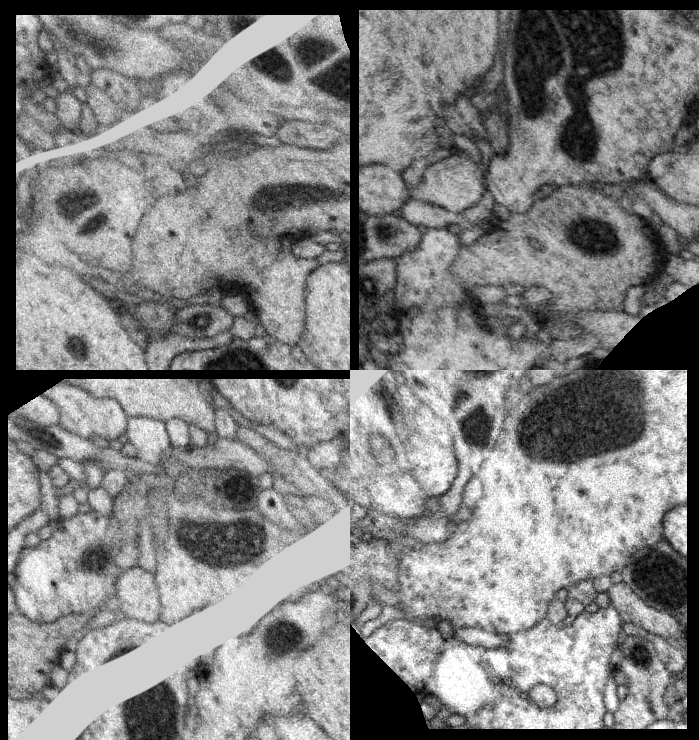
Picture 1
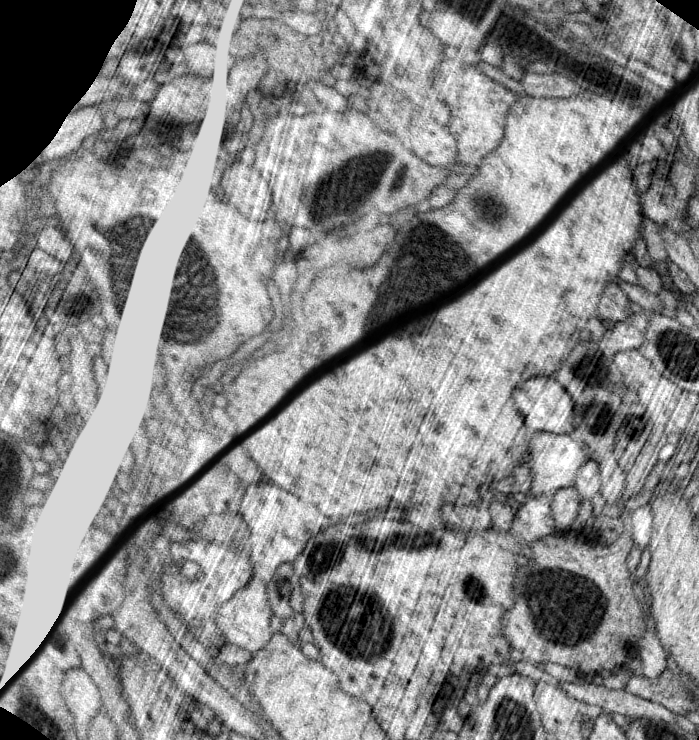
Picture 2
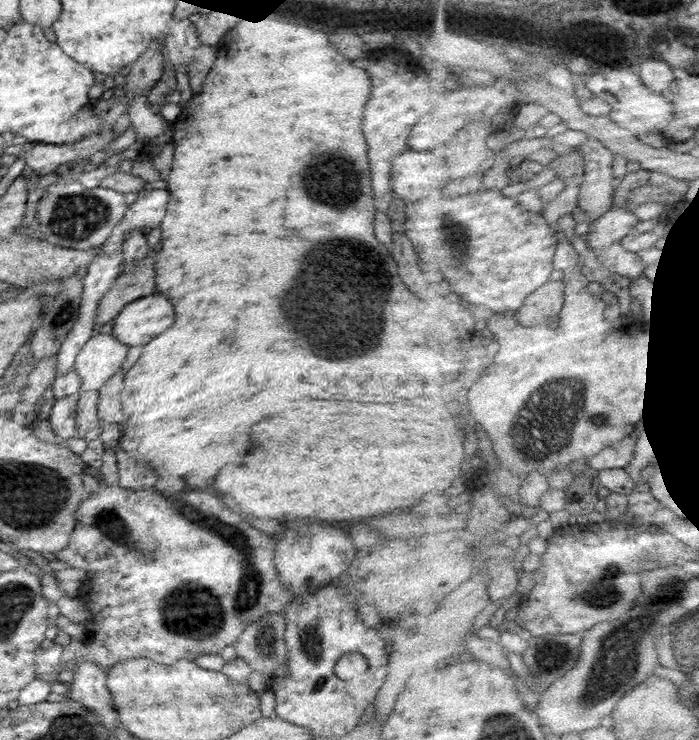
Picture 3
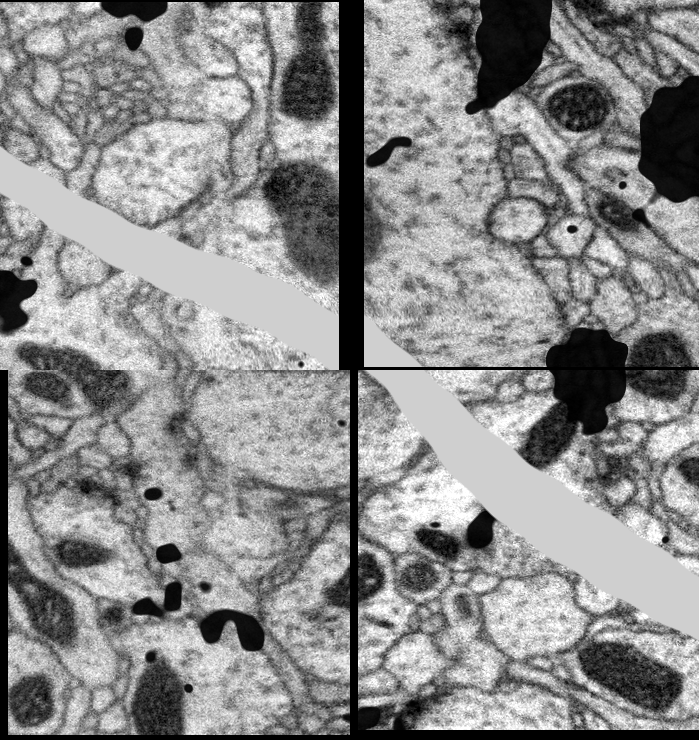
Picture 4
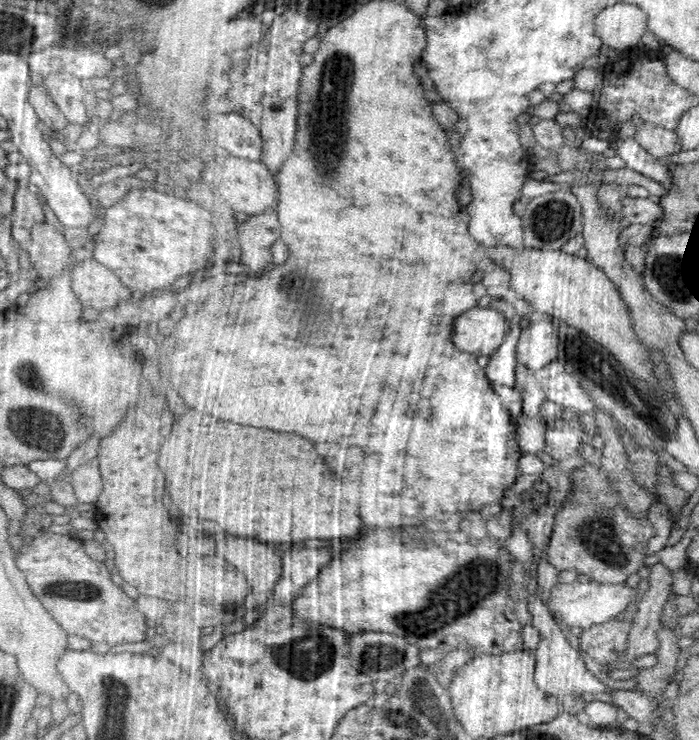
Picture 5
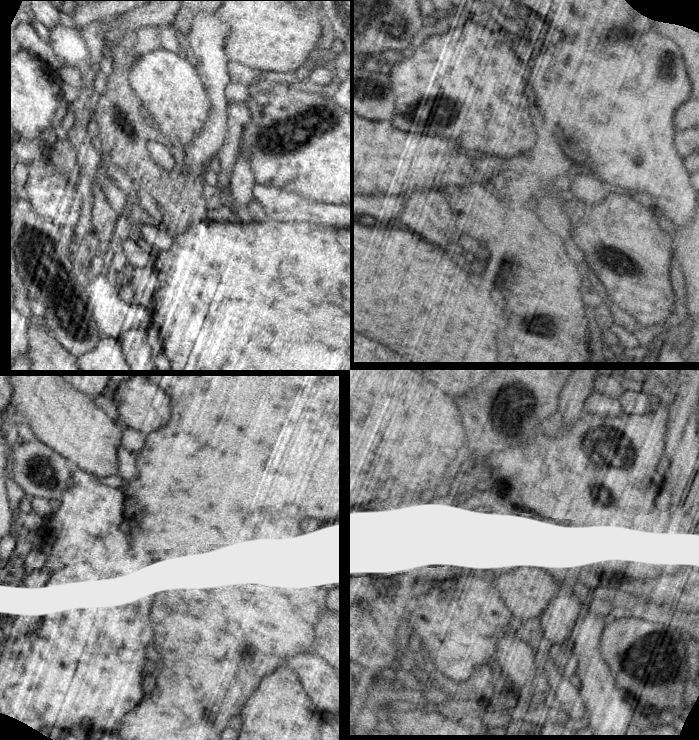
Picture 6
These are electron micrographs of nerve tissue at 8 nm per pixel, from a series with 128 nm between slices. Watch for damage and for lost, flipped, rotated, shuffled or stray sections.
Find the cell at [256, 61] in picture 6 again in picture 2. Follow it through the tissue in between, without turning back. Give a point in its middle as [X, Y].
[303, 700]

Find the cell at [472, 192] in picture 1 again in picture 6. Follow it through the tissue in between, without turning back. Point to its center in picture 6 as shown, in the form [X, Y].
[104, 364]

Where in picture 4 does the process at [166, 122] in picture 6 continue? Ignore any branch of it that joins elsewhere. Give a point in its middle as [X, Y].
[668, 439]

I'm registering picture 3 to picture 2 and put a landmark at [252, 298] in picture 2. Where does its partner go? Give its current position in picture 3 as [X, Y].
[494, 392]

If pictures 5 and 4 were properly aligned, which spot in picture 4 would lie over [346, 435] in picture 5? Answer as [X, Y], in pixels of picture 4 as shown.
[415, 337]

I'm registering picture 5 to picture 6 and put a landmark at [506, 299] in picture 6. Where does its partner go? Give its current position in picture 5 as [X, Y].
[171, 516]

